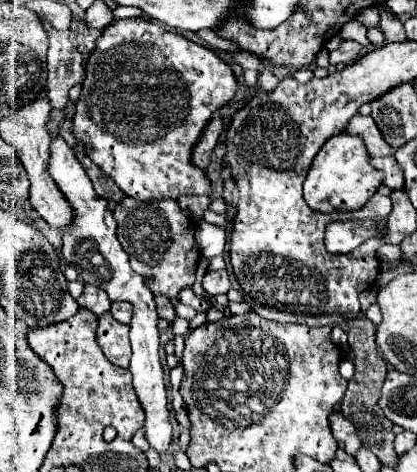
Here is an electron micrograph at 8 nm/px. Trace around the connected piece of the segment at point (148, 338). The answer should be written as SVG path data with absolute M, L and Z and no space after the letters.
M61 135L53 137L51 141L51 159L49 159L49 173L53 181L59 185L61 193L67 197L75 211L73 225L63 231L63 249L61 257L67 265L75 267L79 279L83 283L99 285L107 291L111 301L129 301L133 303L133 321L131 321L131 365L129 371L133 375L133 387L145 411L145 439L157 453L165 453L171 449L173 429L169 421L169 403L167 391L163 381L163 365L159 361L159 329L157 329L157 309L151 291L145 287L141 275L137 275L129 265L129 255L117 241L117 223L107 209L107 199L99 197L93 189L91 179L87 177L85 169L77 161L73 149L65 143Z

